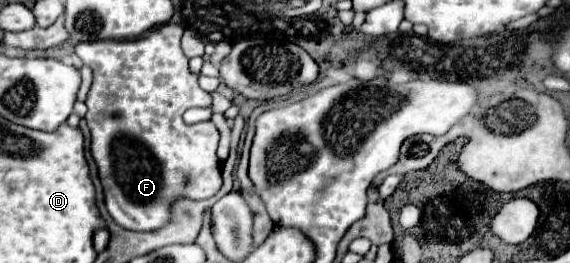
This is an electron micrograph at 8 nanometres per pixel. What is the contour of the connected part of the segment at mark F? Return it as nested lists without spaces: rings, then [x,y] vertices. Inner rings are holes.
[[[164,23],[134,41],[88,41],[76,45],[76,55],[94,71],[94,83],[86,99],[86,123],[92,133],[92,157],[98,165],[104,199],[112,219],[130,231],[154,231],[170,219],[170,203],[178,195],[208,199],[220,189],[220,159],[216,155],[218,129],[214,123],[184,123],[182,115],[190,107],[210,107],[212,97],[198,85],[198,75],[190,71],[182,53],[182,25]]]

